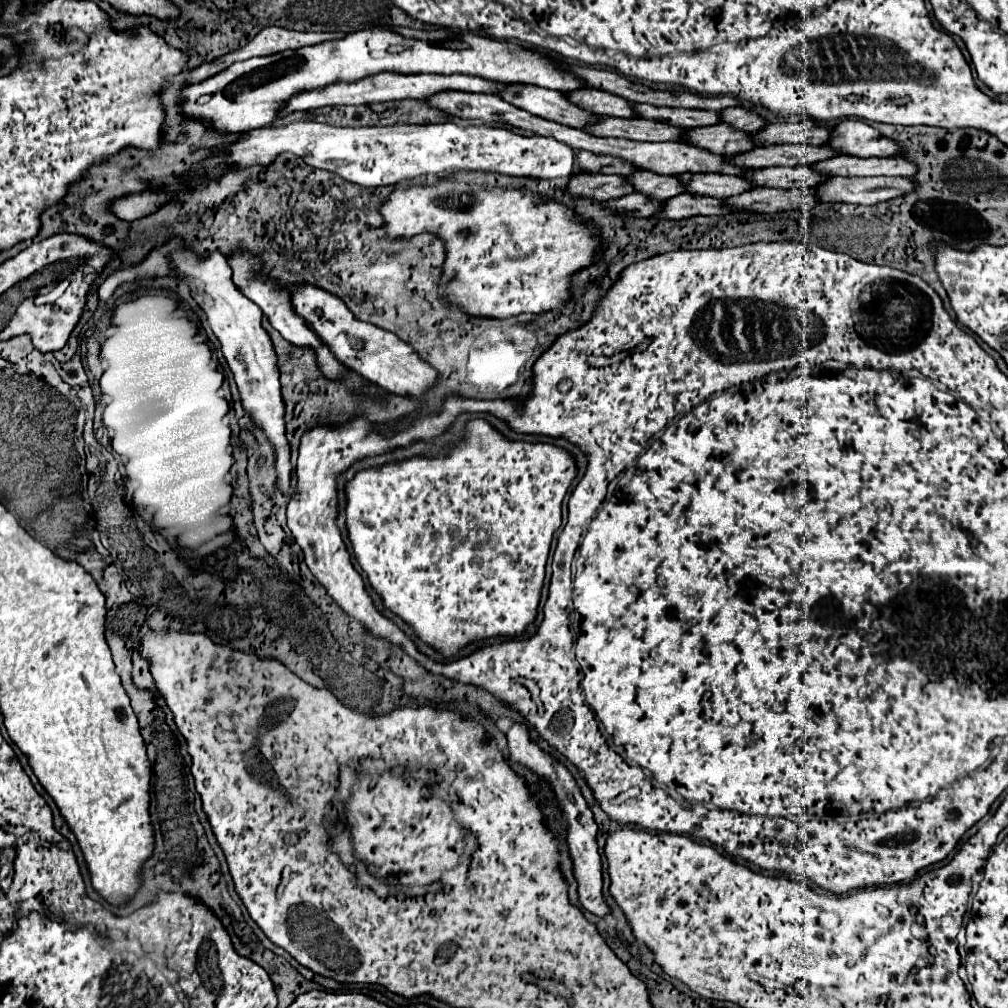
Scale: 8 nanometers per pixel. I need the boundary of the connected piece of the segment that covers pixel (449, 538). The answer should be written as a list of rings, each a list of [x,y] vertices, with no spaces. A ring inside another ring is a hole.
[[[485,419],[469,421],[467,429],[469,429],[467,437],[459,443],[459,447],[455,447],[455,449],[443,447],[439,457],[433,457],[433,459],[415,457],[405,463],[361,471],[349,483],[349,489],[347,489],[349,539],[353,545],[353,553],[359,561],[359,565],[365,569],[373,589],[381,595],[387,609],[391,609],[393,613],[403,617],[411,627],[415,627],[415,631],[419,633],[419,637],[425,643],[429,643],[437,651],[445,651],[447,655],[457,653],[467,641],[487,639],[487,637],[495,637],[495,635],[521,635],[525,631],[525,627],[529,623],[533,623],[533,619],[537,615],[537,605],[541,599],[541,587],[543,587],[543,579],[545,579],[545,563],[547,563],[551,539],[553,539],[553,533],[561,527],[561,503],[563,503],[563,497],[565,497],[571,481],[577,475],[575,463],[565,449],[559,449],[549,443],[531,445],[531,443],[521,443],[521,441],[507,441]]]

